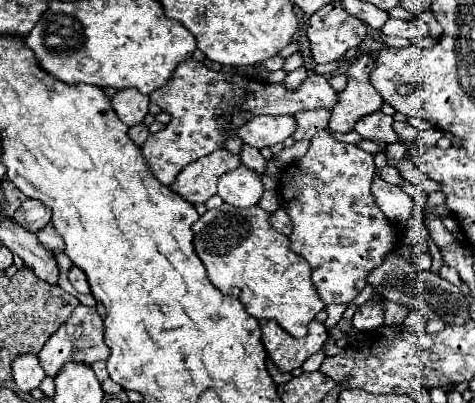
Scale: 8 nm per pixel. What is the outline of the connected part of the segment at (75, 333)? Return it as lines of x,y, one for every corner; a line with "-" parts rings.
77,305
71,313
71,317
61,323
61,327
49,337
49,341
43,345
43,349
39,351
39,361
41,361
41,367
45,369
45,373
49,377
55,377
57,371
69,363
71,359
73,361
81,361
81,363
95,363
95,361
103,361
107,359
109,355
109,347
103,343
103,323
101,323
101,317
97,313
95,307
87,307
87,305

